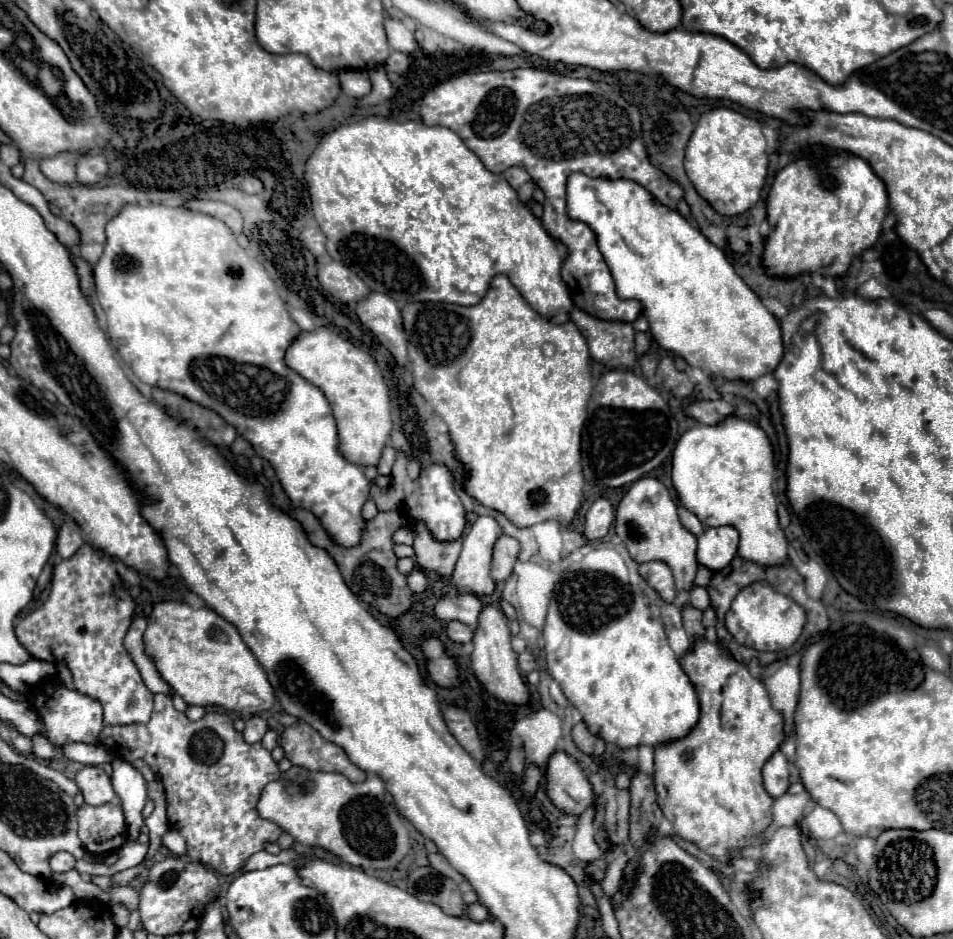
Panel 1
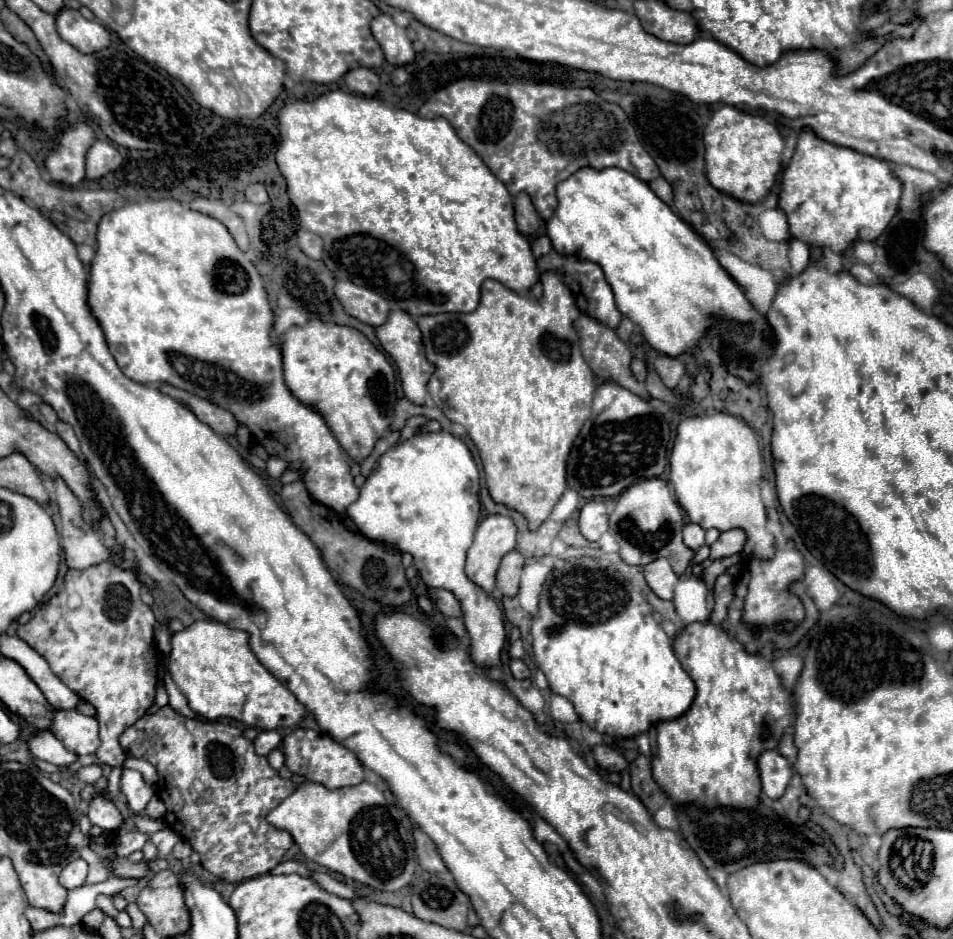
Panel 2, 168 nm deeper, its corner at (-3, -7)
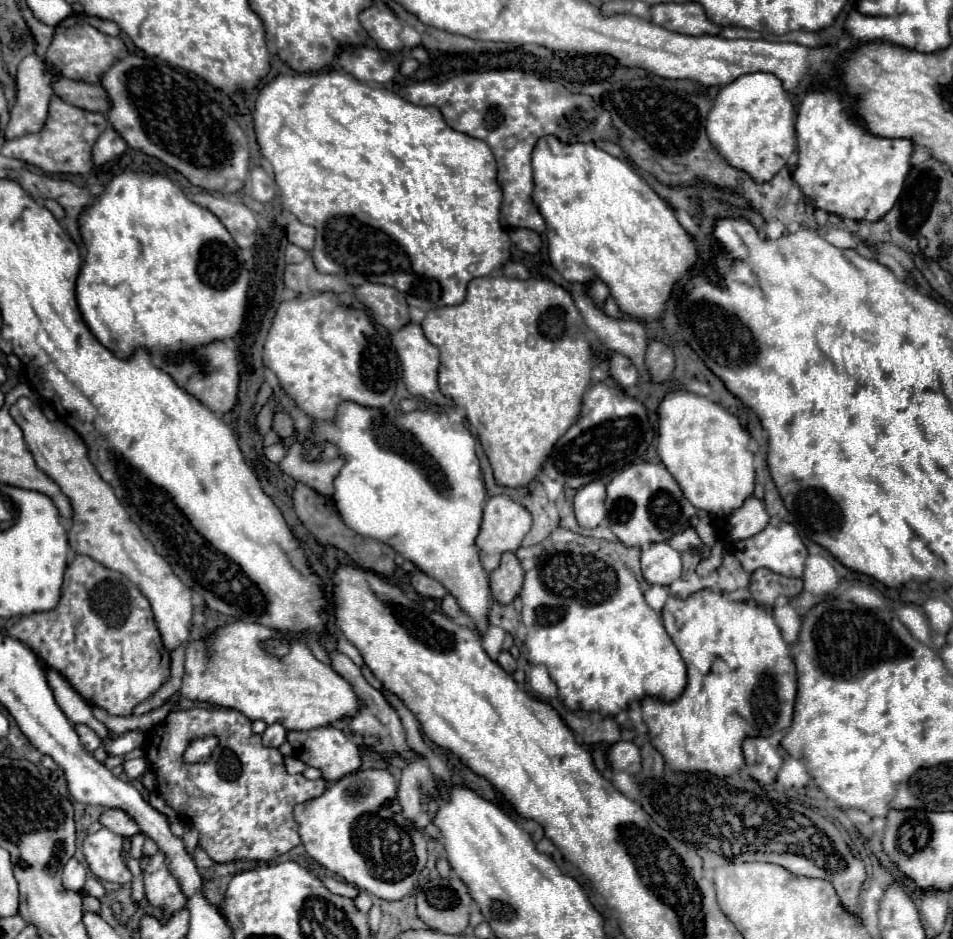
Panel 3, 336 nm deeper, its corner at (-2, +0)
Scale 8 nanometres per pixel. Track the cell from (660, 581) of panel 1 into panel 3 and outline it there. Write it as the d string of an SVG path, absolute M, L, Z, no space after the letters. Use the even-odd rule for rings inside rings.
M651 544L641 554L641 570L649 584L669 586L681 576L681 554L669 544Z

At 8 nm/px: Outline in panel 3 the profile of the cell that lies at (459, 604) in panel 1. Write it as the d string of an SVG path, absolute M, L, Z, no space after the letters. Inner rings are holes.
M413 572L411 576L411 586L421 594L421 596L427 596L427 598L435 598L435 600L443 600L447 596L447 590L433 578L425 576L423 572Z

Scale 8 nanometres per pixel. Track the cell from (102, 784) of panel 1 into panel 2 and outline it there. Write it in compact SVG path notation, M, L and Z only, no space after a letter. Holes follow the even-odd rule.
M96 795L92 799L88 819L90 819L92 825L98 825L100 829L104 829L108 833L114 833L124 821L124 817L118 811L118 807L106 795Z

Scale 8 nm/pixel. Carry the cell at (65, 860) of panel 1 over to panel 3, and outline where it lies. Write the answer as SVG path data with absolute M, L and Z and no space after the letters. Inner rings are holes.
M71 858L63 868L63 886L75 892L81 892L85 878L87 878L87 868L77 858Z

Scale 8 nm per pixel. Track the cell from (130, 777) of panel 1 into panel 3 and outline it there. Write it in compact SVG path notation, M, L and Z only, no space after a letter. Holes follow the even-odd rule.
M133 758L133 760L129 760L129 770L125 770L125 774L127 774L127 778L135 780L145 772L143 768L147 768L147 760L145 758Z

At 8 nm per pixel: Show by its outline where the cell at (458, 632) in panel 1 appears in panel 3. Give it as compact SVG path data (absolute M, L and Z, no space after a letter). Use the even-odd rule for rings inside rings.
M447 594L445 598L443 598L443 604L441 604L441 608L443 608L443 612L449 616L449 618L457 618L459 616L459 606L457 606L457 600L451 596L451 594Z

